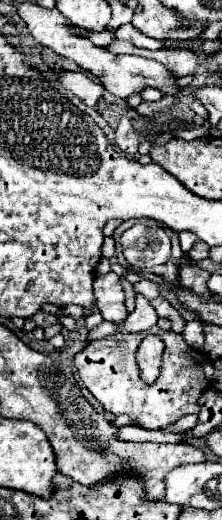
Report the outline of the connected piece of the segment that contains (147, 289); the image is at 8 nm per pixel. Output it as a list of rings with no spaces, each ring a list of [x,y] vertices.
[[[143,279],[143,281],[135,283],[135,291],[137,291],[137,293],[143,293],[147,299],[155,299],[155,297],[159,297],[159,293],[161,293],[159,285],[157,285],[155,281],[149,281],[149,279]]]

